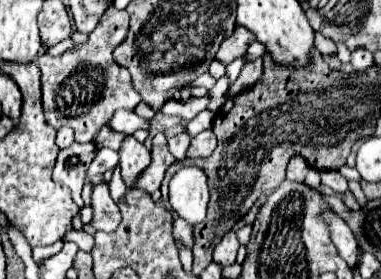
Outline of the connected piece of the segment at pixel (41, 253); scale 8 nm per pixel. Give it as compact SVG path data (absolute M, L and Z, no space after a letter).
M59 240L55 242L52 246L45 246L45 247L35 247L32 250L33 259L36 262L39 262L49 256L53 256L60 252L64 246L64 242Z

